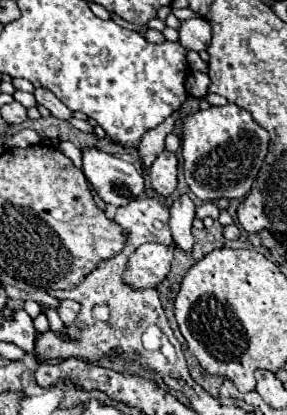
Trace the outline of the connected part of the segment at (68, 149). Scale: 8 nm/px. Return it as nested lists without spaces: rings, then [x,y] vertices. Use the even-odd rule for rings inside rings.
[[[61,141],[59,149],[75,163],[75,167],[81,167],[81,151],[71,141]]]

